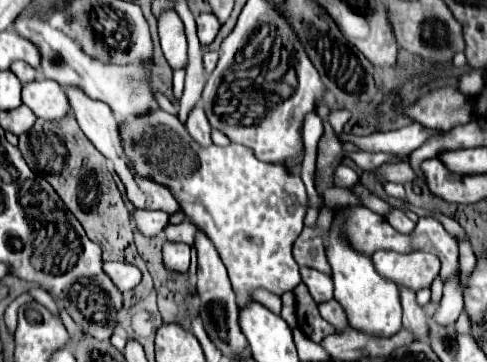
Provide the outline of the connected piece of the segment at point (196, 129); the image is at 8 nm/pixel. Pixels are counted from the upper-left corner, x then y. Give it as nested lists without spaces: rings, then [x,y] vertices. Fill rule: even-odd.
[[[199,105],[193,107],[193,111],[189,113],[187,131],[189,131],[189,135],[193,137],[193,141],[197,141],[201,147],[213,145],[211,135],[209,135],[211,125],[209,125],[209,121],[207,121],[207,117],[205,117],[205,111],[203,111]]]

